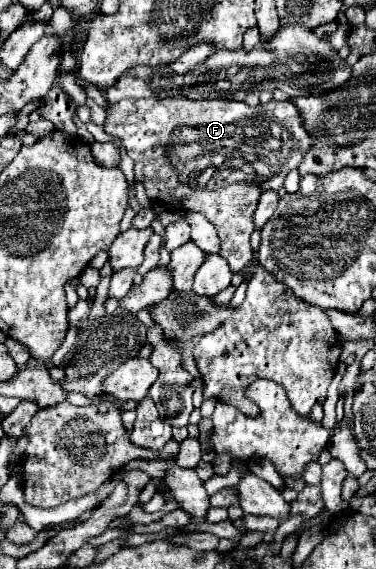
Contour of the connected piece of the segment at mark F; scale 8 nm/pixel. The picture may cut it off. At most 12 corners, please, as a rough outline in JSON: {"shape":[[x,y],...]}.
{"shape":[[120,100],[146,196],[214,224],[232,272],[310,136],[290,100]]}

